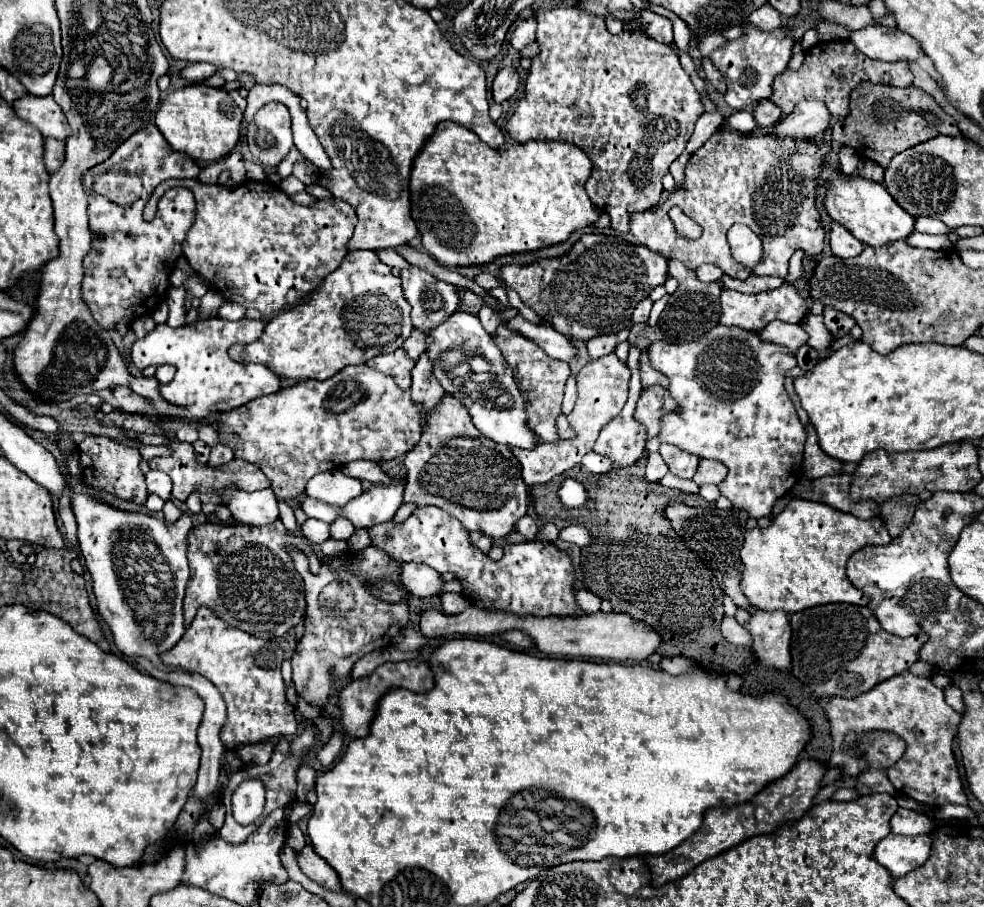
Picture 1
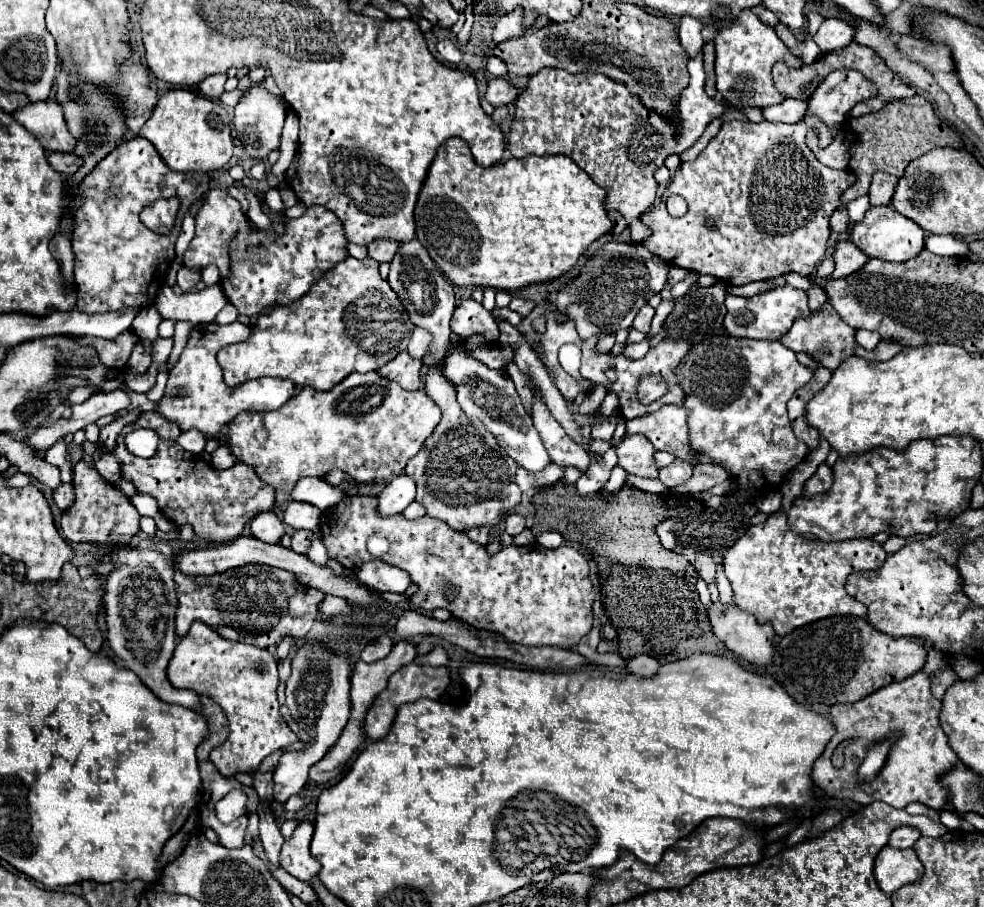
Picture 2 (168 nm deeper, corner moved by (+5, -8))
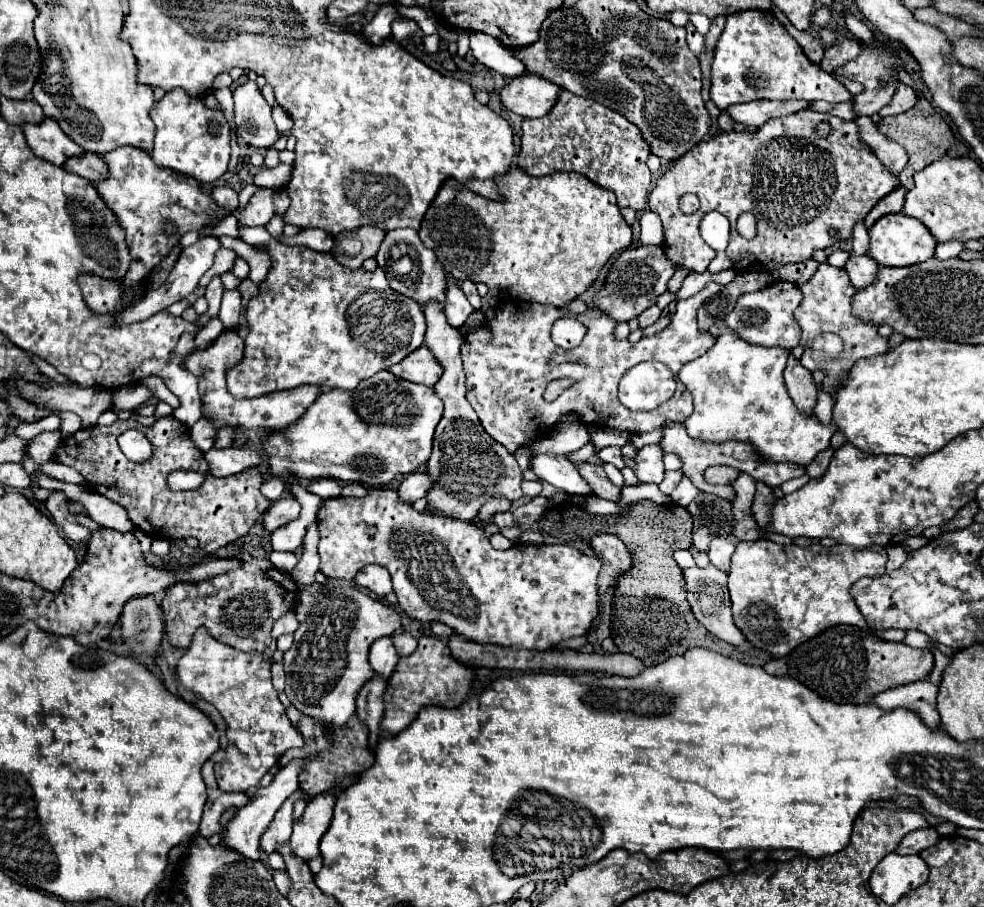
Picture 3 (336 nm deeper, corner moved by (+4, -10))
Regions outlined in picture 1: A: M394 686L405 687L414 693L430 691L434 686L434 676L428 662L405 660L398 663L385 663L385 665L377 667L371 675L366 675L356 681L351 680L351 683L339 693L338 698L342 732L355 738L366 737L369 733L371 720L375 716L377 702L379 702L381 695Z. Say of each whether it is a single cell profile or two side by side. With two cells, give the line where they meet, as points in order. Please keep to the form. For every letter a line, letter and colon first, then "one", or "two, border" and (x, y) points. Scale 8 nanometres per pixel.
A: one

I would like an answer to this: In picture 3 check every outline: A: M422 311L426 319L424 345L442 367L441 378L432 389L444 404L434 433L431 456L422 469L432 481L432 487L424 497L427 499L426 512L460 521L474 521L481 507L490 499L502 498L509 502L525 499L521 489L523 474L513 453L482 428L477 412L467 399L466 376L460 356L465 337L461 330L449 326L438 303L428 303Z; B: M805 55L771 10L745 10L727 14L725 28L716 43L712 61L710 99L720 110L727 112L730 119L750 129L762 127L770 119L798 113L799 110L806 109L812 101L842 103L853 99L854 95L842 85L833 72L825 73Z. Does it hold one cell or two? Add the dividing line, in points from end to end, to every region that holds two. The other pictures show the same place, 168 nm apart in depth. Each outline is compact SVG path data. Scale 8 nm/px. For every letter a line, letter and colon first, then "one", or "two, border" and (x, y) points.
A: one
B: two, border (808, 102), (797, 99), (759, 99), (735, 102), (724, 110)

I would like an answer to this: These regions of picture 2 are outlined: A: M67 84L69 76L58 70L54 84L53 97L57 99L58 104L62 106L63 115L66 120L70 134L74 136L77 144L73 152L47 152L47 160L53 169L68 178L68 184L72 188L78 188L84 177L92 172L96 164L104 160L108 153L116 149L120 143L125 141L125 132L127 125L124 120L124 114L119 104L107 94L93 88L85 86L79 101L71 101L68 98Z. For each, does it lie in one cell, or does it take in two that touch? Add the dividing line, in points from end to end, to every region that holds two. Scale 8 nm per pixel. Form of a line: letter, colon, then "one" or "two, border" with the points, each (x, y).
A: two, border (72, 152), (81, 160), (81, 163), (75, 172), (67, 176)

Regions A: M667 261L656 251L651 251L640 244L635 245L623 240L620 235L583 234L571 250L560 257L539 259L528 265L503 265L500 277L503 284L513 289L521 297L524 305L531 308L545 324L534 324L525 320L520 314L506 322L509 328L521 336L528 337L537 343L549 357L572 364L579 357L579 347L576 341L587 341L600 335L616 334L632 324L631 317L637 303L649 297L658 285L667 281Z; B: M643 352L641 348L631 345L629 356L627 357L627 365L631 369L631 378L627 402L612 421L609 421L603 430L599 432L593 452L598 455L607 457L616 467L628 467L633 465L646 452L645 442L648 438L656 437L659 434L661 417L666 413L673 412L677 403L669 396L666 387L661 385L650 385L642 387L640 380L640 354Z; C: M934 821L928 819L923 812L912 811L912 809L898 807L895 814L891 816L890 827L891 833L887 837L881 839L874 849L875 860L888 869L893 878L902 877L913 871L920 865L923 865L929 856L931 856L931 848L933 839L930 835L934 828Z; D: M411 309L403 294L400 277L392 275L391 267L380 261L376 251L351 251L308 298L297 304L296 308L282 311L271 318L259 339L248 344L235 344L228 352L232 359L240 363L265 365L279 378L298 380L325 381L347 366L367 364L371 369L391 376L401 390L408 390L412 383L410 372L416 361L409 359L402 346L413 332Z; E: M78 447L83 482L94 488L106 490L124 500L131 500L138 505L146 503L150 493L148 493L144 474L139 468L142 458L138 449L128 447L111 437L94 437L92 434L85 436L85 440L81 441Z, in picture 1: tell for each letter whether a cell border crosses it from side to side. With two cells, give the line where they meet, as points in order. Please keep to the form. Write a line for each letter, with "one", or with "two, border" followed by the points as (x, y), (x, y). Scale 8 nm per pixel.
A: two, border (545, 324), (550, 324), (573, 340)
B: two, border (642, 387), (633, 409), (633, 417), (645, 430), (647, 438)
C: two, border (891, 833), (906, 835), (915, 835), (921, 832), (929, 833)
D: two, border (401, 348), (377, 354), (367, 363)
E: one

